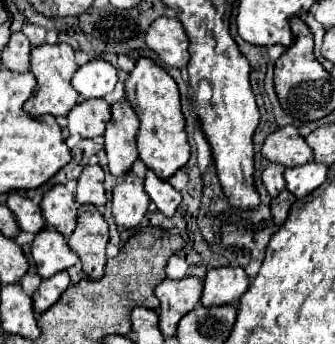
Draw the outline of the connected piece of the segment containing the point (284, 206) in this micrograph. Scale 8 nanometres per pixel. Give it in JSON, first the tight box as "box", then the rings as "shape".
{"box":[272,190,296,226],"shape":[[[282,190],[278,196],[272,198],[272,216],[274,216],[276,226],[280,226],[286,220],[288,210],[290,210],[294,200],[296,200],[296,196],[292,192],[288,192],[288,190]]]}

